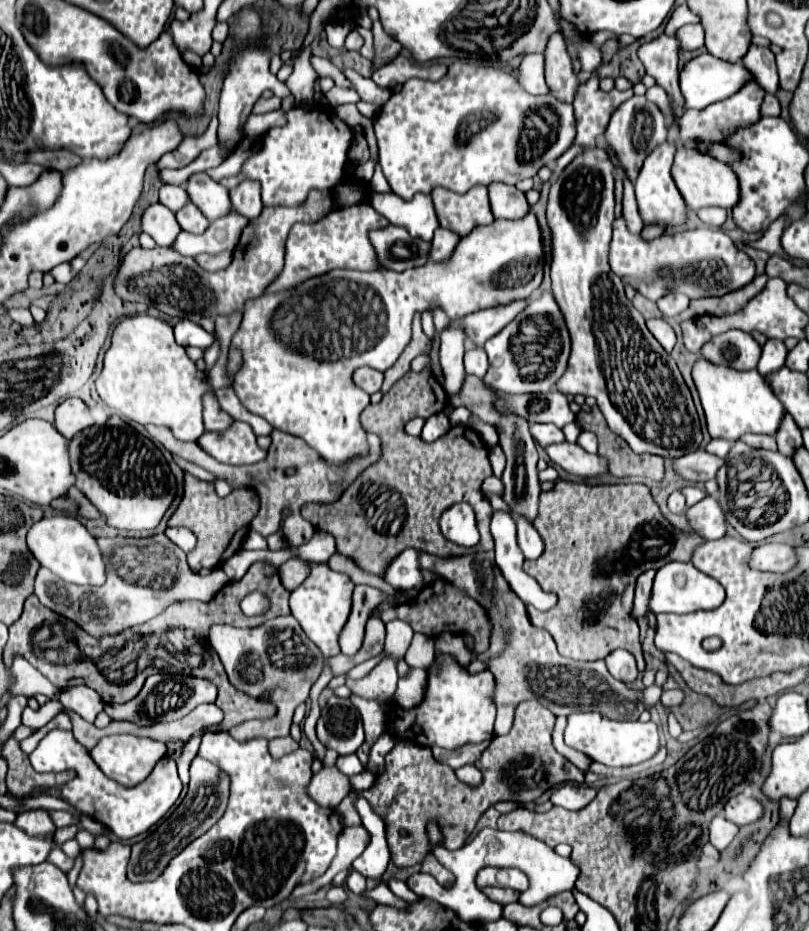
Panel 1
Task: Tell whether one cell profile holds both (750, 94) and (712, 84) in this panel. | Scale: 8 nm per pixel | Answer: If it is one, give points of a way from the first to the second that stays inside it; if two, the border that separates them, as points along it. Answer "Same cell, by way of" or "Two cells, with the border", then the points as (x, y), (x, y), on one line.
Two cells, with the border (710, 104), (720, 102), (720, 100), (725, 100), (737, 94), (738, 90), (743, 88), (746, 82), (749, 82), (749, 79), (753, 79)

